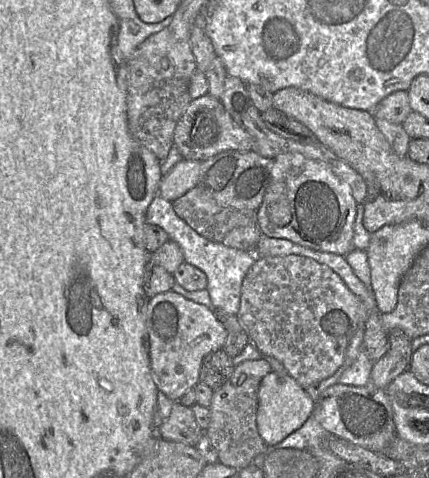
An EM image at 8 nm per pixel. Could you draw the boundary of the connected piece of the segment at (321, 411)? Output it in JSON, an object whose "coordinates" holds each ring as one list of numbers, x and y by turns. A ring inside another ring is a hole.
{"coordinates":[[386,353,374,364,368,385,357,387,336,383,329,386,315,404,312,415,331,434,381,453,397,435,392,406,385,388,408,368,409,364,400,356]]}

